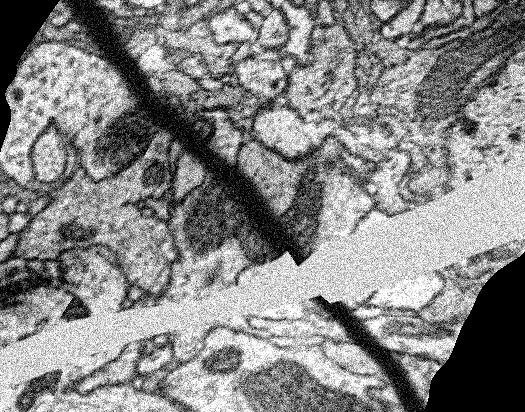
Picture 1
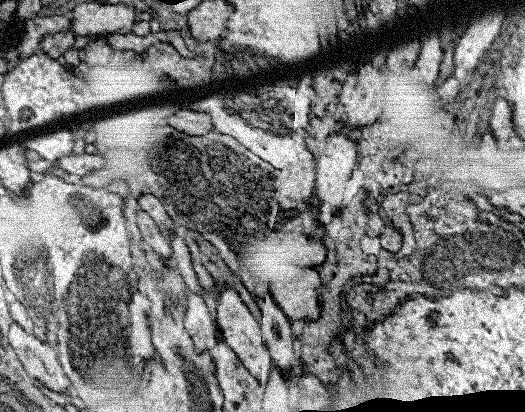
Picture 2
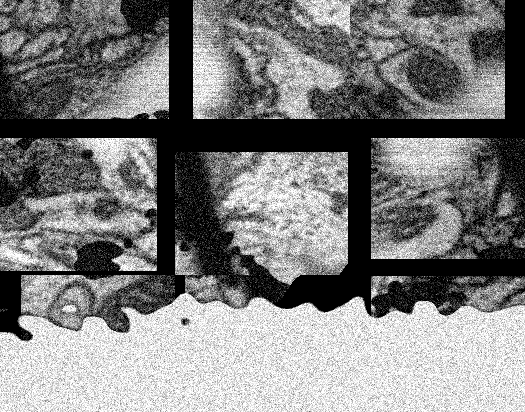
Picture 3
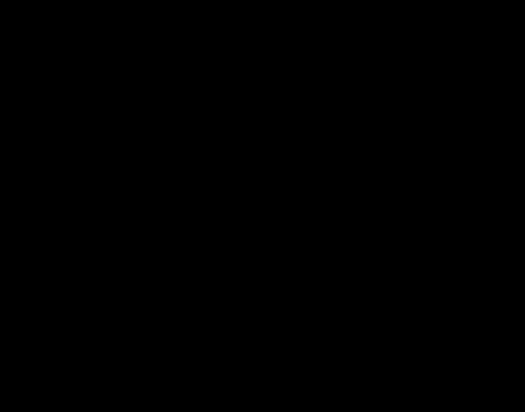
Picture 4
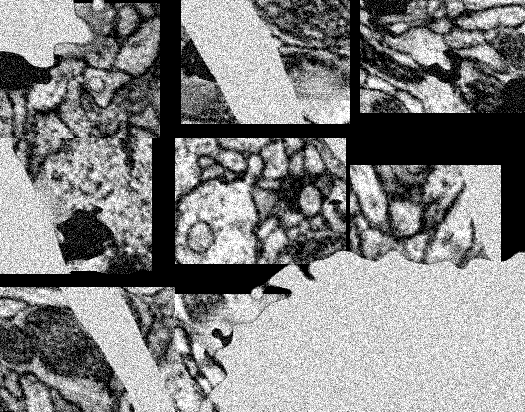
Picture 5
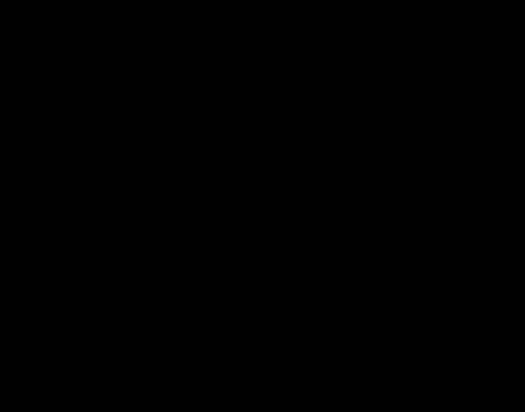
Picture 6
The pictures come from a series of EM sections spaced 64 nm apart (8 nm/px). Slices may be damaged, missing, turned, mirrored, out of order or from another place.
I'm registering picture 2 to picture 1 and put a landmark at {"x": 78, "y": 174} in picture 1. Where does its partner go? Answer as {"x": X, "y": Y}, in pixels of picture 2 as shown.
{"x": 216, "y": 56}

